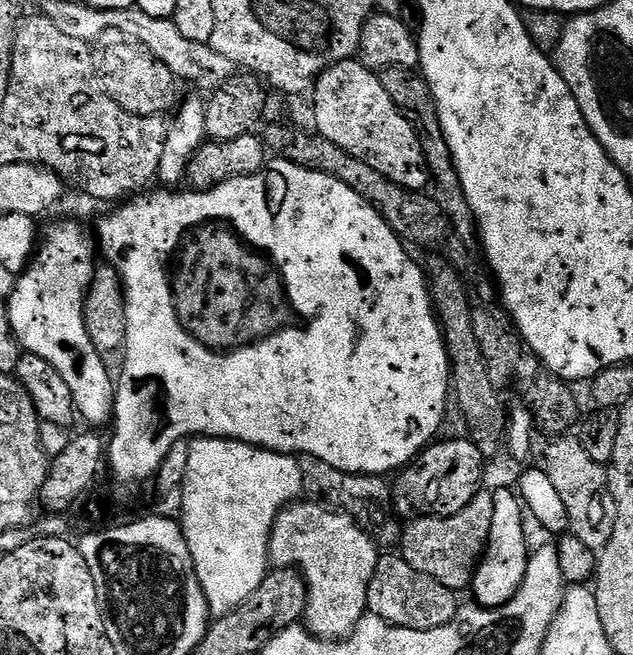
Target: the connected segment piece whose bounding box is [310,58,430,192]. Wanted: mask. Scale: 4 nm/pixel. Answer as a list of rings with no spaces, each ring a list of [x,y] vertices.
[[[359,59],[343,60],[325,70],[316,80],[310,99],[319,135],[346,150],[346,154],[366,162],[366,166],[374,166],[378,174],[386,174],[398,186],[411,192],[423,192],[429,187],[426,158],[414,126],[394,106],[379,75]]]

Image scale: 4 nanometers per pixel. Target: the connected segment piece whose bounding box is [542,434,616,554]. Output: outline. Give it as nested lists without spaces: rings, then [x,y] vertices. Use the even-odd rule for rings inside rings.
[[[561,434],[547,442],[542,467],[554,490],[558,490],[562,506],[566,506],[568,532],[577,536],[585,546],[590,546],[592,552],[599,554],[610,542],[616,521],[616,503],[608,489],[608,469],[586,454],[582,442],[575,435]]]

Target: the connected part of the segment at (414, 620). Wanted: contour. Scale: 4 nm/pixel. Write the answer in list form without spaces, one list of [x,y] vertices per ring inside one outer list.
[[[384,554],[374,570],[374,578],[370,578],[368,612],[382,618],[387,624],[393,624],[395,628],[434,630],[451,624],[456,617],[456,596],[453,589],[442,586],[442,582],[430,578],[430,574],[414,570],[414,566],[407,564],[403,556]]]

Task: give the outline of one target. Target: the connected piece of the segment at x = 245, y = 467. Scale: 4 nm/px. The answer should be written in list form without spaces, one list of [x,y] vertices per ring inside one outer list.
[[[217,436],[193,439],[188,449],[190,462],[186,465],[186,478],[182,485],[182,527],[209,613],[219,618],[242,606],[242,602],[260,588],[260,583],[270,571],[268,535],[272,532],[272,524],[285,506],[301,499],[304,483],[297,457],[292,454],[270,452],[241,440],[223,440]]]

